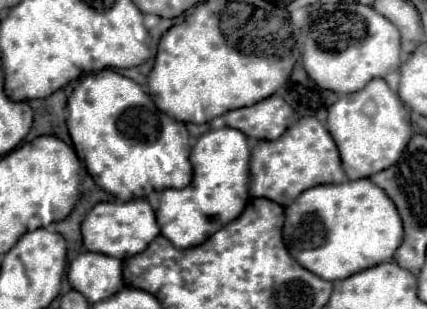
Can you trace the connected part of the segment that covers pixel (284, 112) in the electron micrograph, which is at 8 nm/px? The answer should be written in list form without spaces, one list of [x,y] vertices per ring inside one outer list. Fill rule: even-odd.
[[[271,96],[261,104],[227,112],[223,118],[229,128],[241,130],[249,138],[277,140],[287,130],[291,116],[291,106],[281,96]]]

